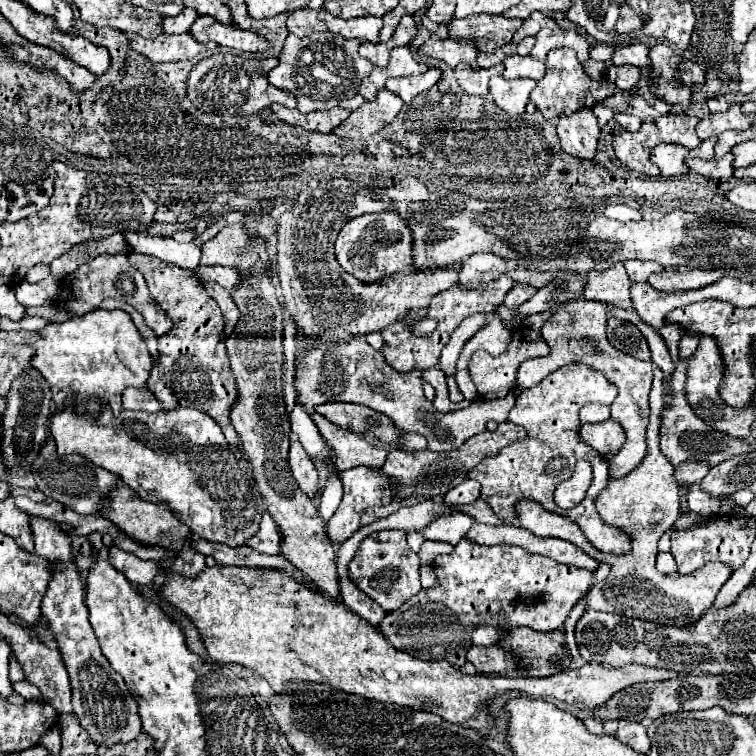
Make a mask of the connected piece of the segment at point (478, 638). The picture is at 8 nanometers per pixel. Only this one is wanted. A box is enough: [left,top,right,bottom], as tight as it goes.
[472,627,500,647]

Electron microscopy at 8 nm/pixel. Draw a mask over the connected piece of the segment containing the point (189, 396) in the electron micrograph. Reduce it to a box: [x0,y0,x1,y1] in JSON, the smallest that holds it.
[128,251,240,445]

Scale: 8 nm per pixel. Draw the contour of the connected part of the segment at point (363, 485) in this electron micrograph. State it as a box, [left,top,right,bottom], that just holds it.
[326,467,392,541]

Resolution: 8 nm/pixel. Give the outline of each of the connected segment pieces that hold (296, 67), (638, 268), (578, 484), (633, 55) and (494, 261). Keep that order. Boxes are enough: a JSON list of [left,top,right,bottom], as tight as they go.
[[268,33,372,113],[623,260,662,281],[554,460,592,509],[610,43,650,67],[458,253,506,287]]

